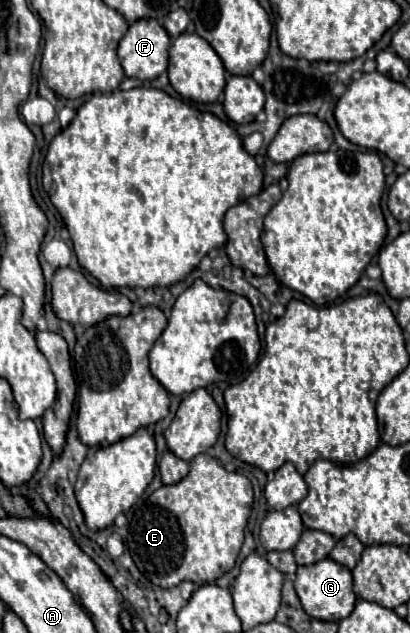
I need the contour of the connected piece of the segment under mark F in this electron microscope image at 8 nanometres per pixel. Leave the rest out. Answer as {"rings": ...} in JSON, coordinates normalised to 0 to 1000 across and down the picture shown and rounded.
{"rings":[[[334,32],[295,60],[285,88],[310,123],[378,126],[407,111],[412,54],[383,32]]]}

